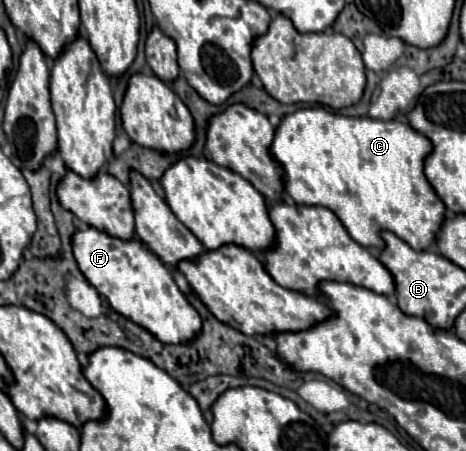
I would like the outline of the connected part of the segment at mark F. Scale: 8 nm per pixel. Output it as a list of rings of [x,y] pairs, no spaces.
[[[97,228],[77,230],[71,238],[73,256],[89,284],[107,298],[111,308],[135,324],[151,330],[161,342],[191,342],[201,318],[169,276],[167,266],[141,240],[113,238]]]

